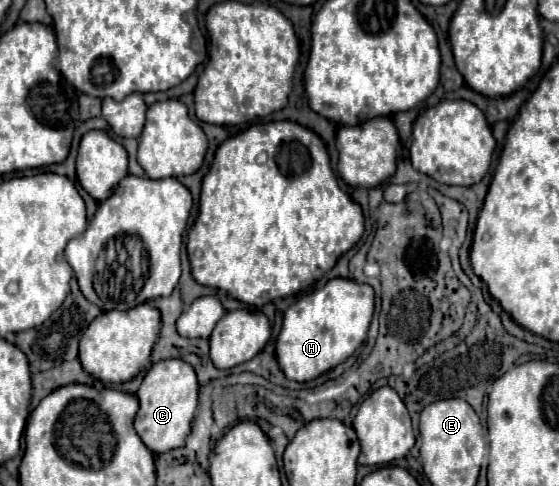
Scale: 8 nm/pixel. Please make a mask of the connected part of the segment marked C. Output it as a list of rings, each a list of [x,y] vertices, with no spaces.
[[[164,359],[152,365],[146,373],[138,393],[140,411],[134,419],[134,429],[152,453],[166,453],[184,447],[184,439],[190,433],[190,423],[198,405],[198,381],[194,369],[182,359]]]

